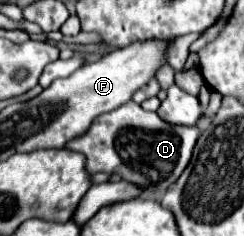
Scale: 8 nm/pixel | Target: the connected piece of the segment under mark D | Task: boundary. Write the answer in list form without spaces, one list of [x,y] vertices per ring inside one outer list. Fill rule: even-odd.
[[[126,101],[122,107],[98,115],[90,129],[74,137],[66,147],[70,151],[78,151],[86,155],[86,169],[90,175],[94,173],[118,173],[122,179],[140,185],[146,193],[144,199],[160,201],[164,191],[180,177],[186,169],[196,139],[200,135],[200,127],[182,127],[162,121],[156,113],[144,111],[138,103]]]

